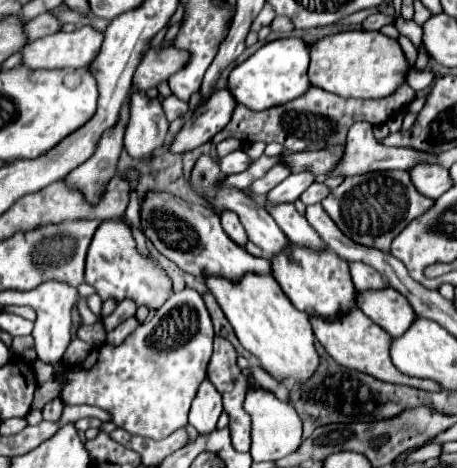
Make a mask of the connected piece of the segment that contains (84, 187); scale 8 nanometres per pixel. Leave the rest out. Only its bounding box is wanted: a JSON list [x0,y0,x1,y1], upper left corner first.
[62,101,130,205]

